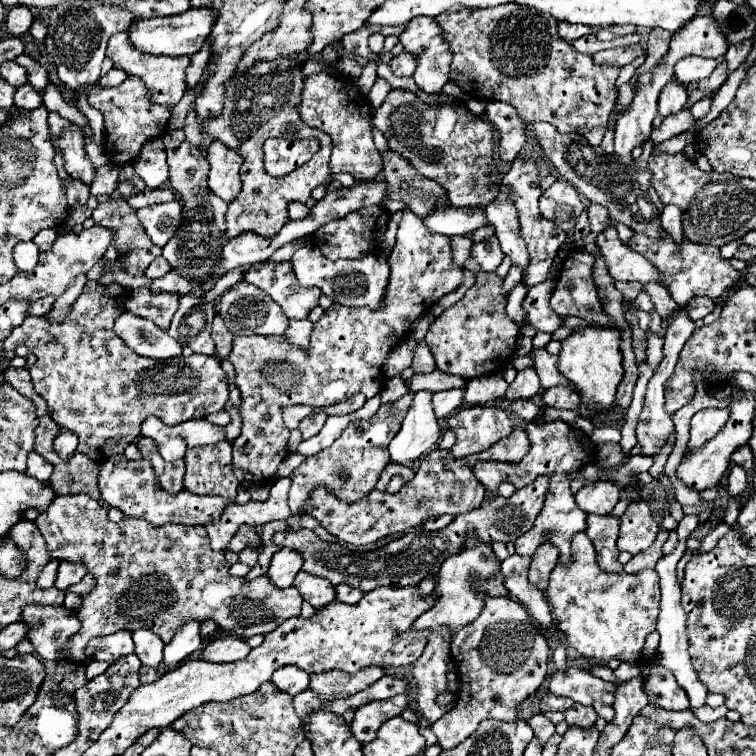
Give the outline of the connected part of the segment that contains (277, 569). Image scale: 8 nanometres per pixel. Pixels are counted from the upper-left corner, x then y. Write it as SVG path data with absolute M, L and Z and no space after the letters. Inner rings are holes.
M280 550L272 556L270 560L270 568L268 568L268 578L274 586L278 588L290 588L292 586L292 578L298 574L302 566L302 558L300 554L292 552L292 550Z

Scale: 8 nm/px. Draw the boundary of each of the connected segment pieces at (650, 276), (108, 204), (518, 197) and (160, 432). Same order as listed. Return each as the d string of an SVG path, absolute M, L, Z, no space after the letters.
M608 226L598 234L598 246L602 250L606 264L610 266L608 270L614 280L640 282L640 284L650 284L650 282L664 284L664 276L660 274L660 270L654 268L642 254L622 244L614 226Z
M110 198L97 206L92 218L95 224L116 230L118 262L124 262L124 268L130 274L144 274L150 262L162 254L162 248L150 242L136 210L130 207L127 200Z
M516 158L510 166L510 170L502 178L502 182L512 188L512 200L516 202L518 218L520 218L520 234L528 246L528 252L530 252L530 262L522 274L522 284L528 288L536 286L548 278L552 260L554 260L558 248L566 242L566 234L562 230L556 230L552 226L552 222L548 222L538 210L538 198L542 194L542 190L538 188L538 180L540 180L540 176L538 176L536 164L532 160L526 160L526 158Z
M148 416L142 422L142 436L148 436L158 444L158 452L166 462L174 462L184 458L190 448L224 440L226 432L224 428L210 424L206 418L186 420L180 422L180 426L166 426L160 418Z

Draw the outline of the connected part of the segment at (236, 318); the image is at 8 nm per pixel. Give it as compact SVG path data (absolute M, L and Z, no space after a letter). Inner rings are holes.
M238 282L234 284L220 300L220 316L224 318L226 328L234 336L244 336L244 334L284 334L288 328L288 318L284 316L282 308L260 288L248 284L248 282Z

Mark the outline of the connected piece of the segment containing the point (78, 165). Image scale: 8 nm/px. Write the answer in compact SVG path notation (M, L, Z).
M70 126L68 130L62 132L58 144L64 154L64 170L72 178L90 186L94 180L94 166L90 164L84 152L84 132L78 126Z

